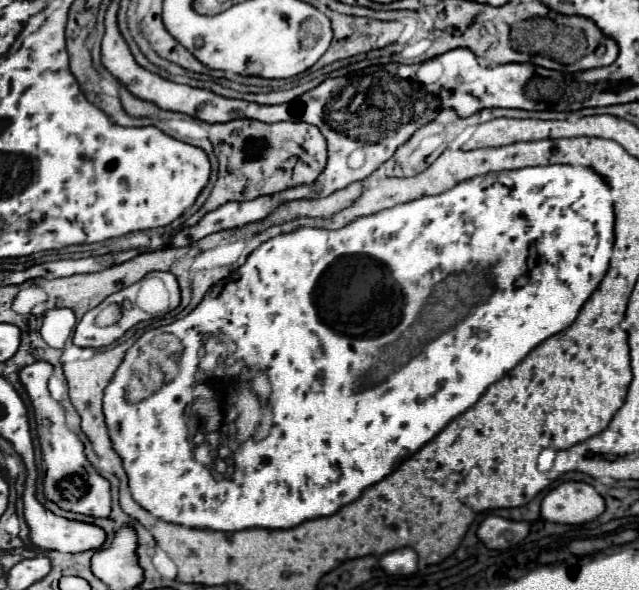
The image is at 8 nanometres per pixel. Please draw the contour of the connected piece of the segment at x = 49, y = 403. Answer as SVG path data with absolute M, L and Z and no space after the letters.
M34 362L20 370L20 382L24 384L36 414L38 436L42 444L42 456L46 462L46 478L44 478L44 496L58 504L62 510L106 518L110 514L110 484L104 480L94 466L84 456L84 446L74 432L66 428L64 408L56 402L48 392L48 378L52 374L52 366L48 362Z

